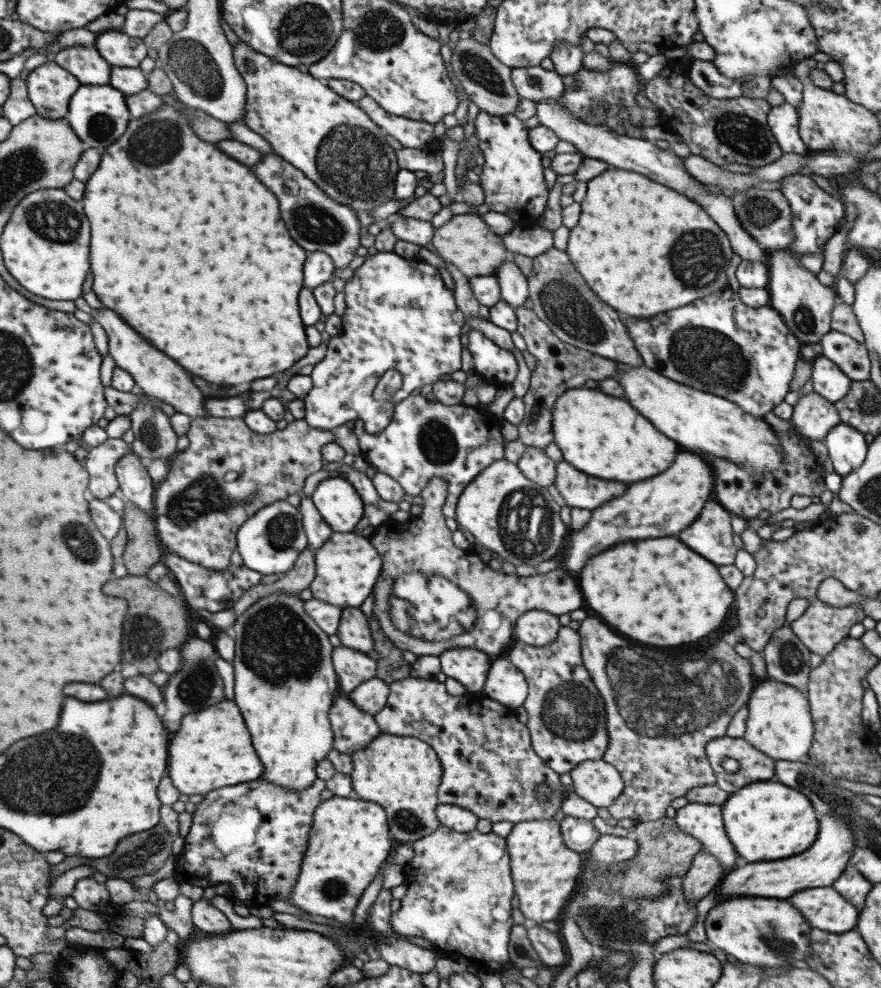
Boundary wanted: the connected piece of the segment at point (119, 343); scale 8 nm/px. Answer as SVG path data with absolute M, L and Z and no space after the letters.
M101 307L92 310L91 316L96 318L106 331L109 342L109 354L115 360L116 366L132 375L138 389L148 397L162 400L166 404L174 407L178 413L186 414L191 418L204 418L207 416L207 410L204 406L204 394L200 388L192 382L190 376L186 376L186 370L170 360L166 354L150 346L146 338L127 323L114 310L106 310Z

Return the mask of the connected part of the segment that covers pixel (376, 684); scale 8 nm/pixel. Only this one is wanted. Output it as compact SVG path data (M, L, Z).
M375 676L357 686L354 691L347 693L347 697L360 710L375 716L384 708L389 692L388 684Z

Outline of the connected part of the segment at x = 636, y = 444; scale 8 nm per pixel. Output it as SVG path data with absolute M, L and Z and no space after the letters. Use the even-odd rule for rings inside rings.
M590 385L572 388L563 392L555 401L552 409L553 442L563 454L563 460L570 462L576 470L604 480L618 482L638 482L664 472L678 454L678 444L660 434L642 414L638 414L626 400L608 396Z

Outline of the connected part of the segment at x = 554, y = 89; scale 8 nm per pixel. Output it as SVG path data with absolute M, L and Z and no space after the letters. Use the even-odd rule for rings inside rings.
M541 65L514 68L511 77L519 96L535 103L559 98L565 89L562 77L555 70L546 70Z

